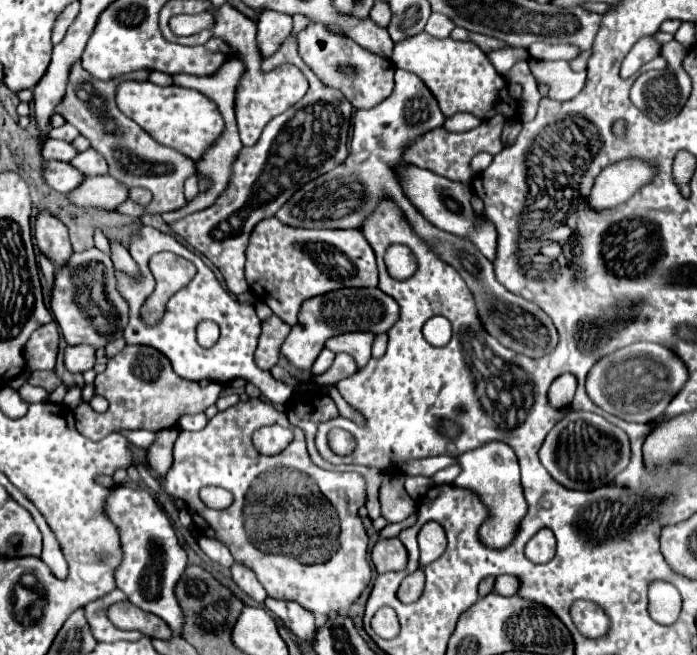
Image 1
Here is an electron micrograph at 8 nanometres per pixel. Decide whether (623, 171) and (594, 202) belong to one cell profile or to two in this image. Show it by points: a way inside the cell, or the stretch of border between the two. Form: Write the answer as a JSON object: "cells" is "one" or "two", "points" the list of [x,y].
{"cells":"one","points":[[611,188]]}

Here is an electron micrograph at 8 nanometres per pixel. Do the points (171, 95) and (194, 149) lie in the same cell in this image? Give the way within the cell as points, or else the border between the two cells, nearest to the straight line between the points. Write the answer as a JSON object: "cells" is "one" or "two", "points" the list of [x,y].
{"cells":"one","points":[[192,119]]}

